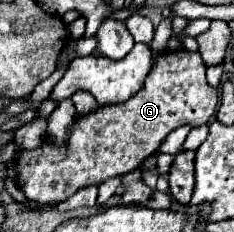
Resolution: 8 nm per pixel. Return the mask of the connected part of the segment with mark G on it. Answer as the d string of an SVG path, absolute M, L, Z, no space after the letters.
M186 49L162 51L156 57L142 89L136 95L132 95L128 101L116 103L116 105L104 105L104 107L98 107L86 115L78 115L74 119L74 123L68 127L68 133L66 133L66 139L62 145L56 145L54 141L44 137L36 149L32 149L32 151L20 149L16 155L16 171L18 171L20 191L26 195L28 201L46 205L46 203L64 201L64 199L72 197L76 191L90 187L90 185L98 185L98 183L106 181L108 177L126 175L126 173L138 169L144 159L154 155L158 151L160 143L166 139L166 135L170 131L174 131L176 127L206 125L206 121L210 119L210 115L216 109L216 103L218 103L216 89L210 87L206 81L206 65L202 65L202 57L198 51L186 51Z

